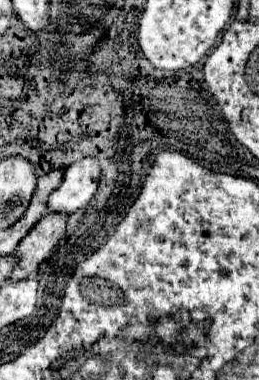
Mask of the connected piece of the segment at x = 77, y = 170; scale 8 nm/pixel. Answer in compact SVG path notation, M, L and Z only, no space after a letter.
M91 157L65 167L61 185L49 195L47 211L71 215L77 209L87 207L87 203L93 199L93 193L97 191L99 175L101 167Z

